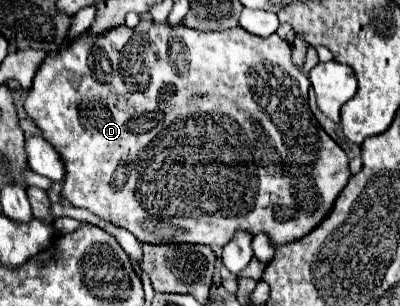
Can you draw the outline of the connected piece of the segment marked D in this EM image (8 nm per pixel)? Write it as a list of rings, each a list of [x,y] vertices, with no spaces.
[[[142,20],[138,28],[112,28],[104,36],[82,34],[74,40],[72,46],[44,60],[36,72],[36,80],[30,88],[30,94],[24,102],[24,108],[30,120],[42,130],[42,136],[58,148],[64,166],[66,180],[62,184],[62,198],[72,202],[76,208],[86,208],[92,214],[112,222],[128,232],[132,232],[140,242],[148,244],[206,244],[206,246],[224,246],[232,232],[248,230],[252,234],[266,232],[272,238],[274,246],[280,246],[288,240],[298,240],[306,236],[328,212],[336,196],[342,192],[344,184],[352,176],[348,170],[346,152],[322,130],[318,120],[308,108],[308,88],[310,80],[304,76],[290,58],[290,44],[280,36],[272,34],[268,38],[254,36],[244,28],[230,28],[224,32],[196,32],[192,28],[156,24],[152,20]]]

